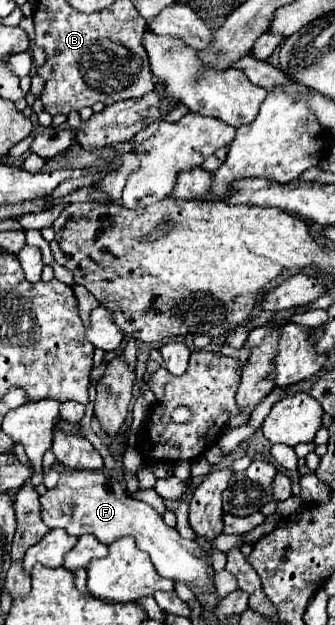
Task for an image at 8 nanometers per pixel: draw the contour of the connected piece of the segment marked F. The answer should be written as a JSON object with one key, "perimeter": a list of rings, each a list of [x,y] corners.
{"perimeter":[[[63,471],[59,483],[53,489],[47,489],[45,495],[39,497],[41,503],[41,517],[49,529],[61,527],[69,535],[85,535],[93,533],[101,543],[109,545],[113,539],[121,539],[131,535],[137,547],[149,553],[157,573],[167,579],[181,579],[185,581],[191,591],[203,595],[203,591],[211,591],[213,583],[213,569],[197,545],[195,539],[183,539],[177,529],[165,525],[165,521],[157,515],[153,507],[143,501],[133,499],[127,491],[123,491],[121,483],[105,475],[103,471]]]}

